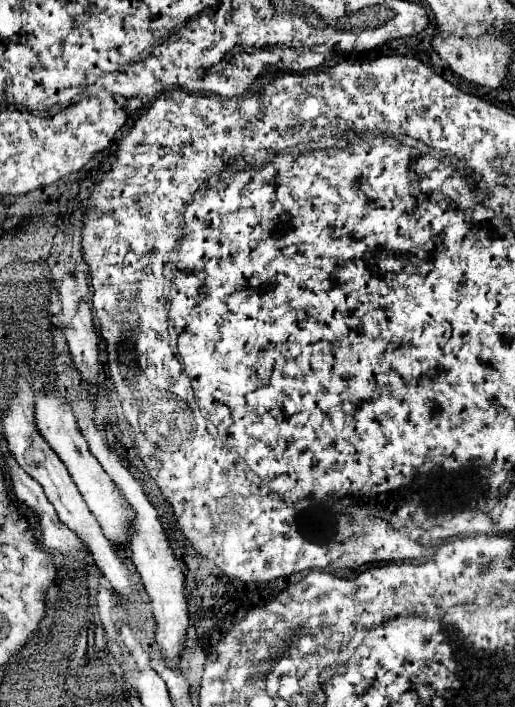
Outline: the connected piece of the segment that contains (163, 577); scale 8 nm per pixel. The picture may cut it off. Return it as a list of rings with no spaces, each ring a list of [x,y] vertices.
[[[67,396],[67,400],[69,400],[71,408],[73,408],[79,432],[81,432],[81,436],[89,444],[91,454],[99,460],[99,464],[103,466],[107,476],[113,480],[115,488],[121,492],[121,496],[129,502],[129,506],[135,512],[135,518],[131,522],[131,526],[129,526],[129,532],[131,532],[129,548],[133,552],[133,564],[135,564],[135,568],[137,568],[137,572],[141,576],[141,582],[143,582],[149,598],[151,598],[151,608],[153,608],[153,616],[155,616],[155,622],[157,622],[155,640],[159,644],[159,650],[161,650],[163,658],[167,660],[167,664],[177,666],[179,652],[185,646],[185,632],[187,632],[187,622],[189,622],[187,600],[185,600],[185,594],[183,594],[183,580],[185,580],[185,576],[183,576],[183,572],[179,568],[179,562],[175,560],[175,556],[173,556],[173,552],[169,548],[169,542],[167,542],[167,536],[165,536],[163,526],[159,522],[157,510],[147,500],[147,496],[145,496],[141,484],[137,482],[137,478],[131,476],[131,472],[123,466],[121,458],[107,444],[101,428],[93,420],[93,408],[85,400],[77,400],[73,396]]]

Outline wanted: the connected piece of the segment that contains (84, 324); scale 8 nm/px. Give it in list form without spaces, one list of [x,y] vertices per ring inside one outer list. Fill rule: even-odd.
[[[87,302],[77,304],[77,312],[69,320],[69,324],[61,326],[65,340],[69,344],[71,356],[75,366],[79,368],[81,376],[95,384],[97,372],[99,372],[99,360],[97,360],[97,332],[93,328],[91,310]]]

